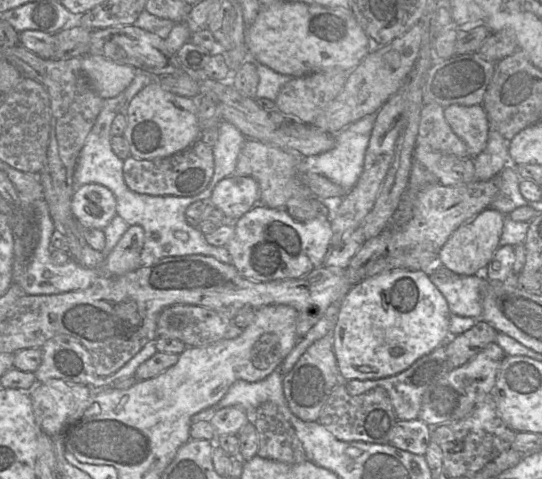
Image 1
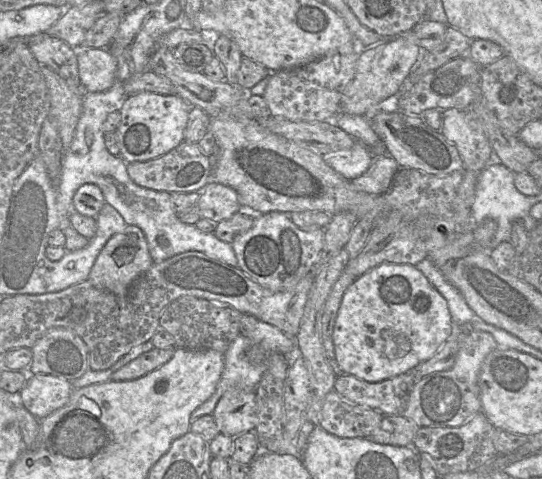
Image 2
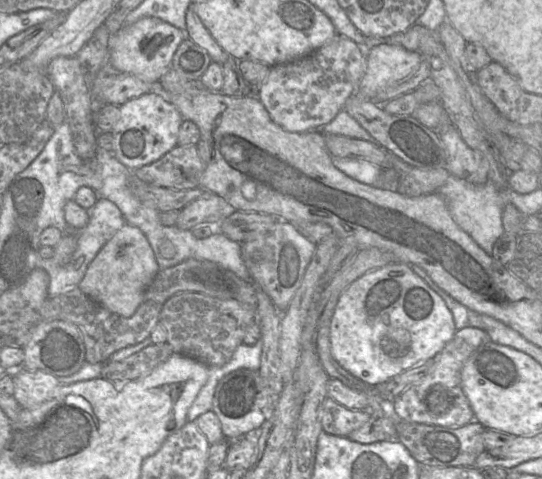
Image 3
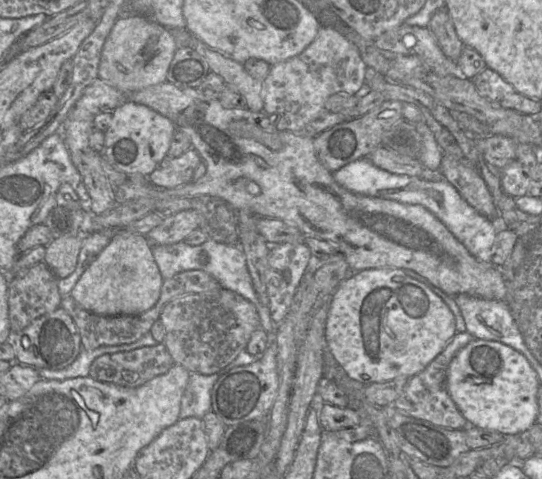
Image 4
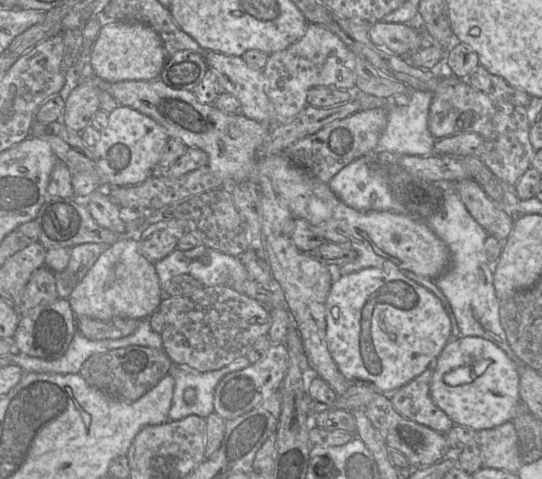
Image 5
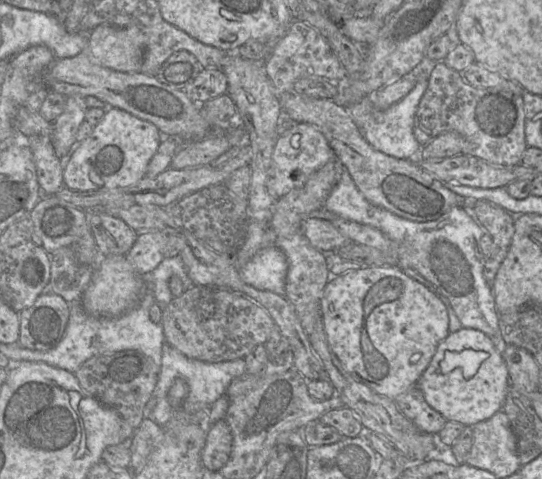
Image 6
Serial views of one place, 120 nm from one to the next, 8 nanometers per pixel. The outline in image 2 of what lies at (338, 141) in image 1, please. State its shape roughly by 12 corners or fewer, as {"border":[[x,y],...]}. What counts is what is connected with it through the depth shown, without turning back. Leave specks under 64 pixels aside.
{"border":[[357,140],[348,150],[322,156],[328,166],[350,181],[374,160]]}

